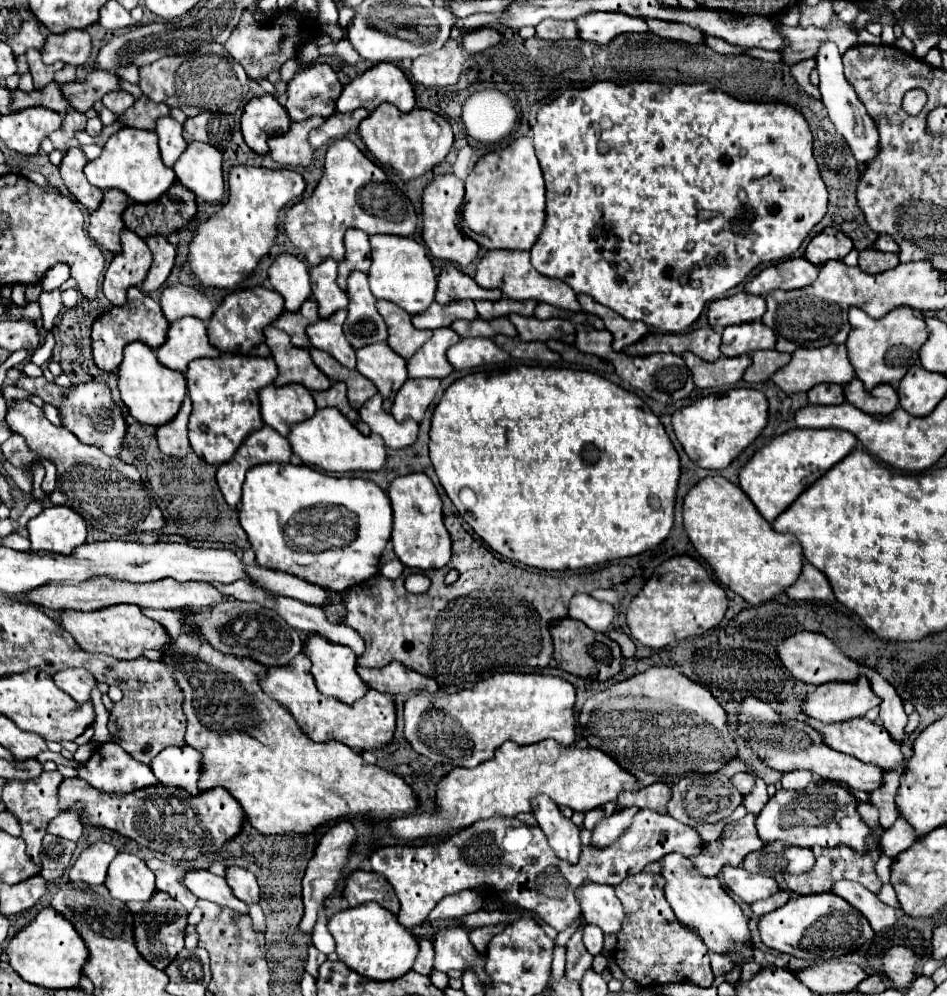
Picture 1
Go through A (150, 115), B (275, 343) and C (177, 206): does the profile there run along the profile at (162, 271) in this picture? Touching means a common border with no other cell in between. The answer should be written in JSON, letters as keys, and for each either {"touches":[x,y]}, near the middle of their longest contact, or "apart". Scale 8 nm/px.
{"A":"apart","B":"apart","C":{"touches":[158,234]}}

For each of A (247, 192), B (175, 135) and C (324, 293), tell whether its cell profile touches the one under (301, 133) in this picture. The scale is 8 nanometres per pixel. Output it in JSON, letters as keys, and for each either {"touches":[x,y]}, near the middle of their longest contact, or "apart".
{"A":{"touches":[291,167]},"B":"apart","C":"apart"}

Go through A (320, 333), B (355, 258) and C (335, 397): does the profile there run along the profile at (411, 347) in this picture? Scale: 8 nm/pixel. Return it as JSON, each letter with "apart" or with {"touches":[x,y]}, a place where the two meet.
{"A":"apart","B":"apart","C":"apart"}

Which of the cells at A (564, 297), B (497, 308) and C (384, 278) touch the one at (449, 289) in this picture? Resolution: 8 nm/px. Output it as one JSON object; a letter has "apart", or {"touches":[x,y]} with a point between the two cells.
{"A":{"touches":[488,289]},"B":{"touches":[489,300]},"C":{"touches":[436,286]}}

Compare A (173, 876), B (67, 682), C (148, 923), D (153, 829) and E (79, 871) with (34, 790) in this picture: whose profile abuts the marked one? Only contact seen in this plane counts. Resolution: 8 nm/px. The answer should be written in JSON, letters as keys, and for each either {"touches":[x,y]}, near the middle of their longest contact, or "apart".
{"A":"apart","B":"apart","C":"apart","D":{"touches":[57,795]},"E":"apart"}

